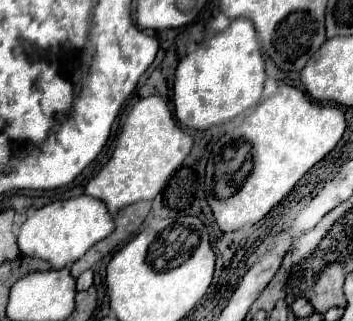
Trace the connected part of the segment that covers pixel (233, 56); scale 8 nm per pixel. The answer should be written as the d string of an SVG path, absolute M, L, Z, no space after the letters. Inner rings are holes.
M233 19L225 31L213 35L179 61L173 81L175 117L185 129L207 131L223 125L259 101L263 83L265 65L255 27L249 19Z

